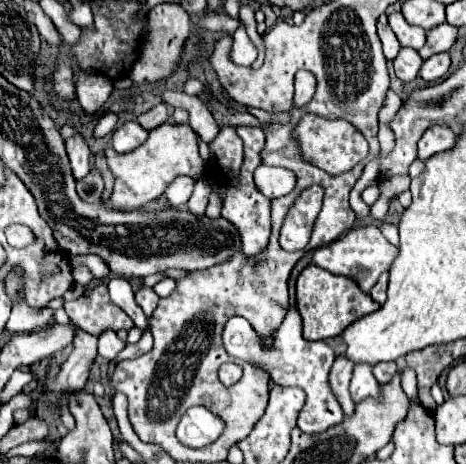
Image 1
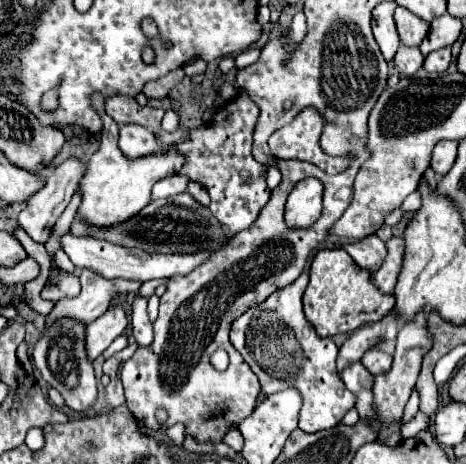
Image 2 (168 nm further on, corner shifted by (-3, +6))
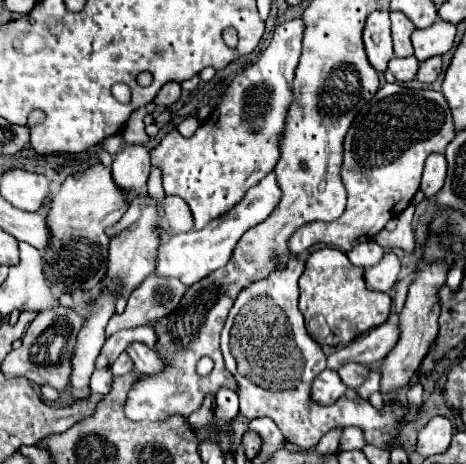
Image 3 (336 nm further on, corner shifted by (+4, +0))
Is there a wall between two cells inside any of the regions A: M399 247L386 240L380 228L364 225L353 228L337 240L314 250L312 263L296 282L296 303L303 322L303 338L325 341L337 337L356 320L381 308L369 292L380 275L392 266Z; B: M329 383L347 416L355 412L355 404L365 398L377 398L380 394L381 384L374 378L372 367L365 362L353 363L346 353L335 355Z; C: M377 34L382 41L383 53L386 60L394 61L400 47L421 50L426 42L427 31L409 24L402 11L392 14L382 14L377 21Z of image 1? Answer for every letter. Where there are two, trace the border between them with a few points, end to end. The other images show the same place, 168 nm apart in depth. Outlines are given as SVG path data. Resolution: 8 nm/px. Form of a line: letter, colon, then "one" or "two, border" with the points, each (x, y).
A: two, border (312, 263), (320, 265), (332, 273), (351, 277), (362, 290), (368, 293)
B: two, border (355, 363), (348, 385), (350, 397), (355, 403)
C: two, border (388, 16), (388, 25), (400, 46)

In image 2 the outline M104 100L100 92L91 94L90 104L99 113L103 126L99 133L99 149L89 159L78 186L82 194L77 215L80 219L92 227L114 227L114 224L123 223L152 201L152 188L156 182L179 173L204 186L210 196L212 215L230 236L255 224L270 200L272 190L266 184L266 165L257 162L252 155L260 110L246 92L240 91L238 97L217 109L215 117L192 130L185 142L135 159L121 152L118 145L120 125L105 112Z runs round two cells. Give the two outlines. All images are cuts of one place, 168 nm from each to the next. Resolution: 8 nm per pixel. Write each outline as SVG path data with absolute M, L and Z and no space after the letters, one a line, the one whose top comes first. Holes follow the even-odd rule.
M240 91L238 97L216 110L211 121L192 130L185 142L176 144L176 151L185 159L179 175L188 176L188 179L204 186L210 196L212 215L223 224L230 236L255 224L272 192L266 184L266 165L257 162L252 155L252 141L259 115L259 107L246 92Z
M94 92L90 97L90 104L101 118L103 123L100 135L99 149L93 153L87 163L86 172L82 176L78 189L82 194L81 206L78 208L78 217L92 227L114 227L114 224L136 216L152 201L152 188L162 178L180 172L184 166L184 155L176 151L176 145L161 148L150 155L132 159L124 156L118 145L120 125L105 112L104 96Z

